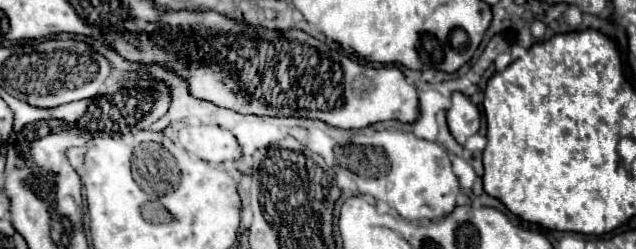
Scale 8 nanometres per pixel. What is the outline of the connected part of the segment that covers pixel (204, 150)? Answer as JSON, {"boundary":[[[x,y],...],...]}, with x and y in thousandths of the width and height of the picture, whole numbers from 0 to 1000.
{"boundary":[[[294,506],[281,530],[281,570],[291,602],[310,618],[325,651],[357,651],[376,643],[382,627],[382,594],[373,554],[344,506],[319,506],[313,530],[303,530],[303,506]]]}

